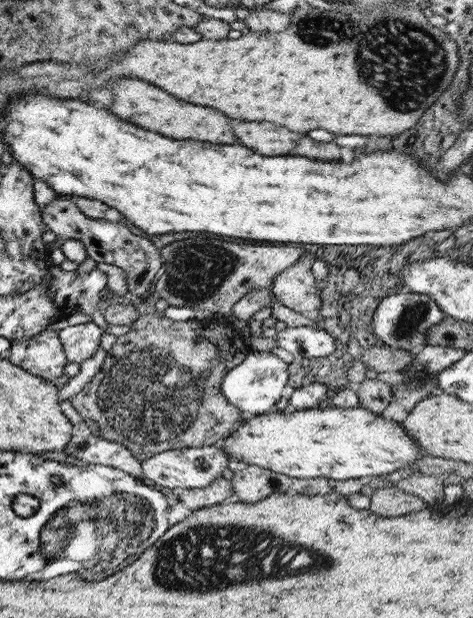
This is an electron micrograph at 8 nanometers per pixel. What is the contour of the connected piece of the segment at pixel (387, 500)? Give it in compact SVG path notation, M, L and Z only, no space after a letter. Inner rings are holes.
M392 487L376 489L371 494L369 509L381 517L395 517L421 511L429 505L415 495L395 491Z

